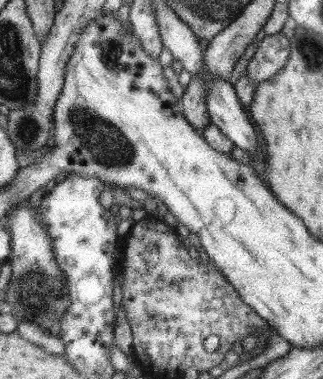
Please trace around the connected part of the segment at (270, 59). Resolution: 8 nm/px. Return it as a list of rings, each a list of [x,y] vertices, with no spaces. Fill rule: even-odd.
[[[279,30],[267,34],[260,42],[246,65],[246,74],[254,87],[277,74],[290,54],[290,40]]]

